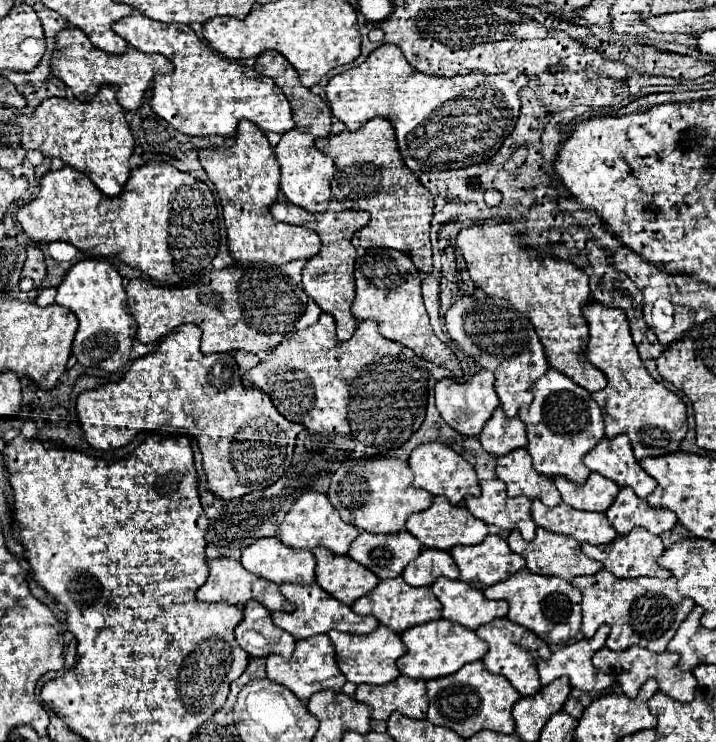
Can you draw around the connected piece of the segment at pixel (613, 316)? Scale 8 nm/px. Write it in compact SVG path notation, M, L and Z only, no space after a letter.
M587 303L583 307L583 315L589 325L587 359L607 375L607 387L591 393L591 399L597 401L605 421L605 435L613 439L615 435L625 433L631 439L637 461L679 451L679 443L687 433L685 405L673 391L657 383L647 373L631 339L629 321L623 309Z

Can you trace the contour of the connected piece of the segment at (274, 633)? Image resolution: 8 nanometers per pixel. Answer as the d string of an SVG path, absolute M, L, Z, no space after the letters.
M249 601L243 611L245 617L235 627L235 639L239 647L245 649L251 657L267 657L271 653L279 653L285 659L291 659L295 651L295 637L271 621L271 611L267 611L257 601Z

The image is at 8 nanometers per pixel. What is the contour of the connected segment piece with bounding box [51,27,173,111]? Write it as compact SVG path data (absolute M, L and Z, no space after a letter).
M67 27L61 29L55 37L55 51L51 57L51 73L59 77L67 87L73 89L75 97L79 101L91 101L95 93L99 91L99 85L109 83L119 87L119 103L127 111L135 111L141 105L143 93L153 81L155 75L169 75L173 71L173 63L159 53L141 53L137 49L129 49L127 53L121 55L111 55L105 53L83 35L81 29L77 27Z

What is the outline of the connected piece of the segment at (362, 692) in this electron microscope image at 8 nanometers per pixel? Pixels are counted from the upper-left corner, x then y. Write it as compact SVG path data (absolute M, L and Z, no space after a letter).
M399 675L387 685L359 685L355 699L373 707L373 719L387 721L393 711L399 711L411 719L427 717L427 691L423 679L411 679Z

